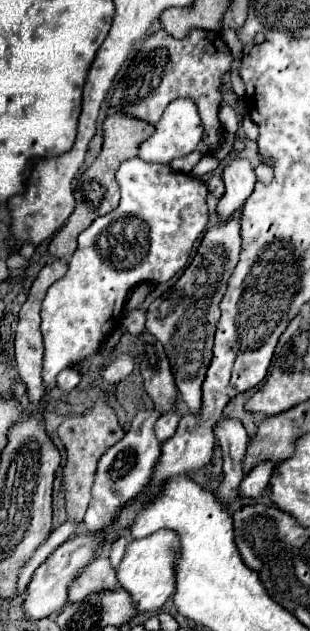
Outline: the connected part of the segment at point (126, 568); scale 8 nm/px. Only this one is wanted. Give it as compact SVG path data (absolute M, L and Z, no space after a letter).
M159 530L143 540L131 540L127 544L125 556L121 564L117 566L117 580L131 594L133 606L139 610L139 614L157 612L173 594L175 590L173 560L175 558L177 558L177 534L173 534L171 530Z

